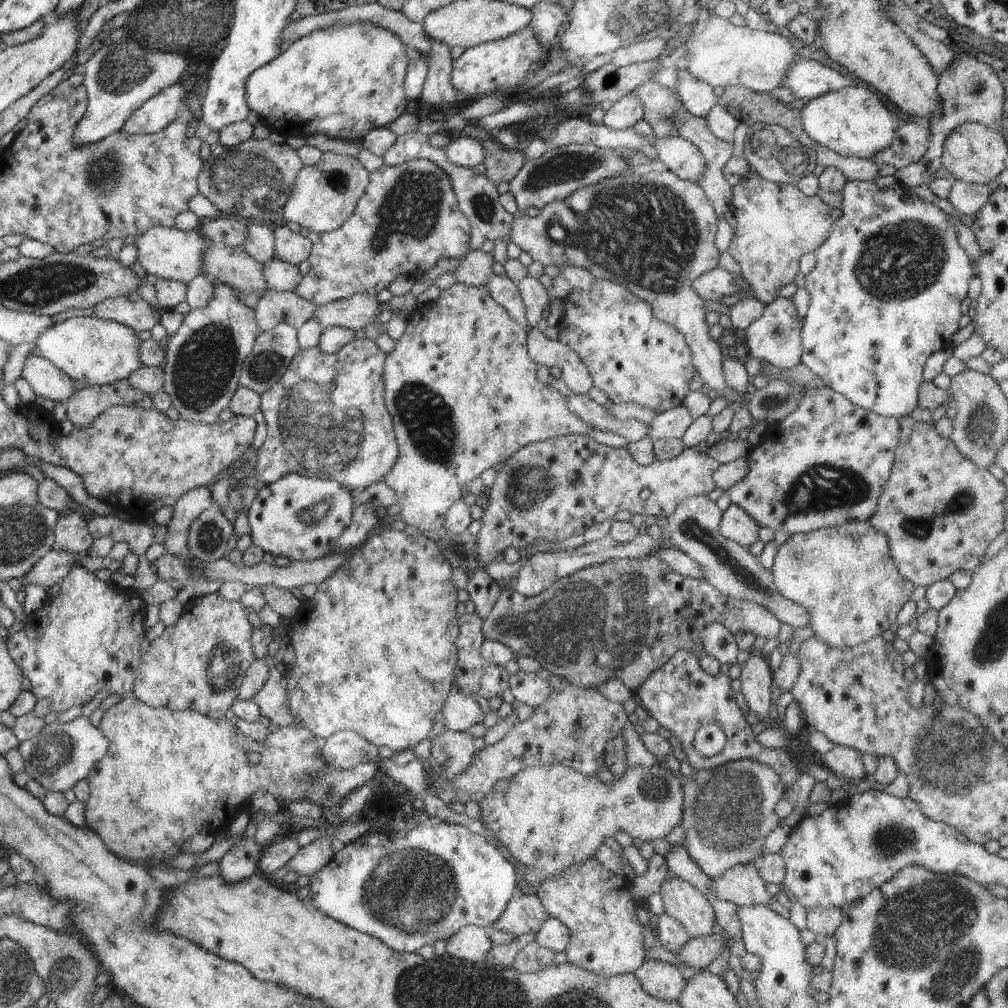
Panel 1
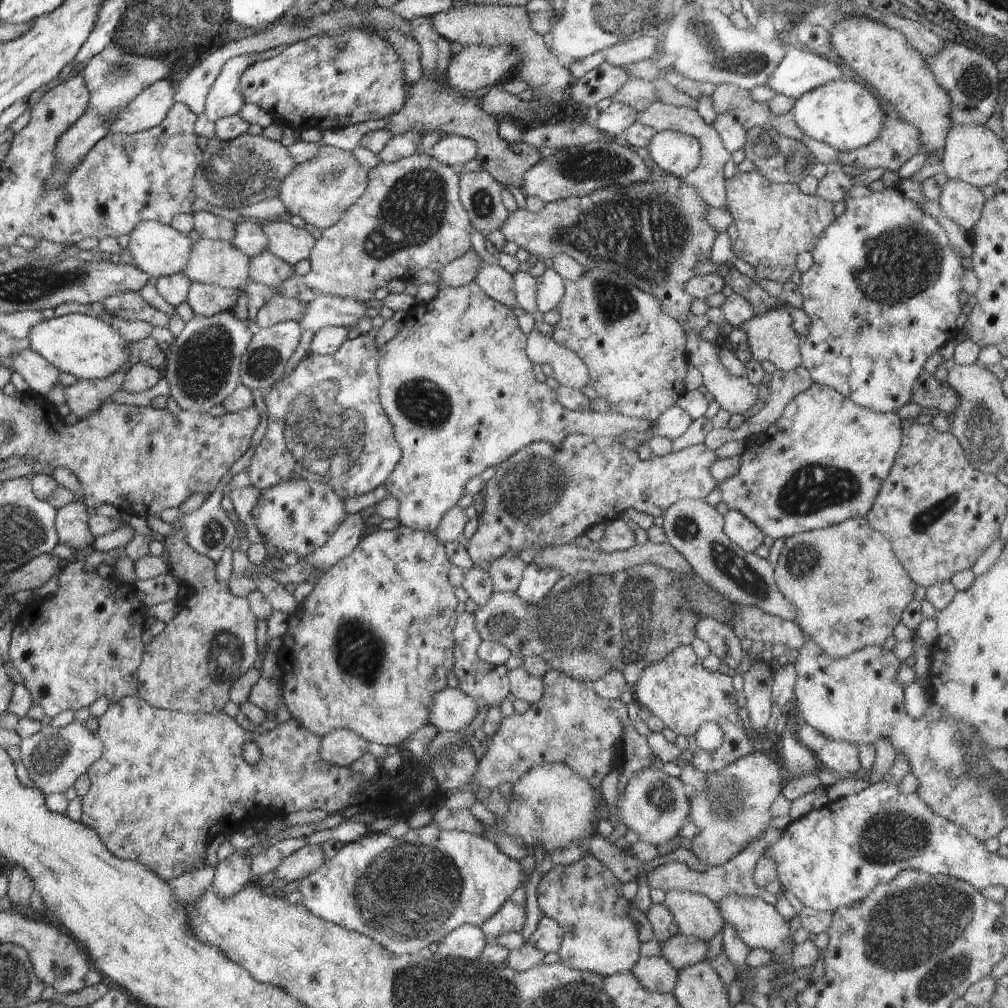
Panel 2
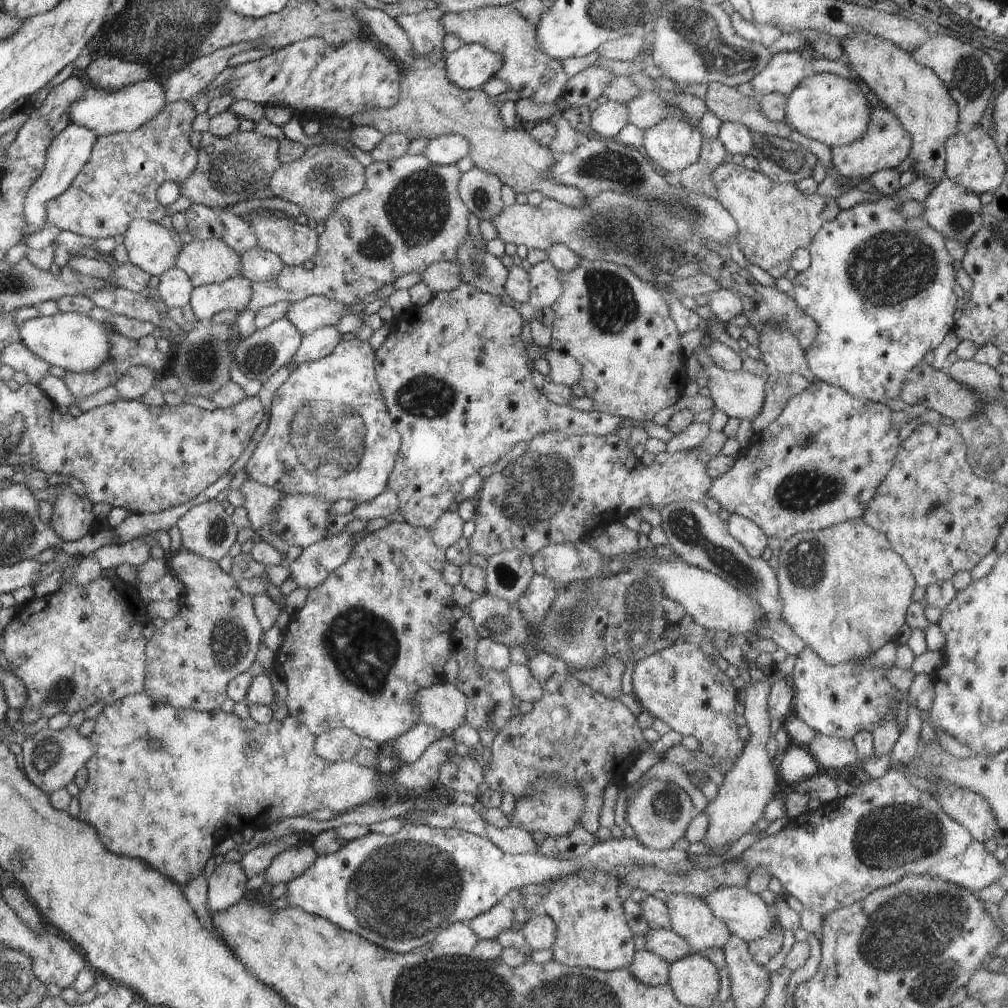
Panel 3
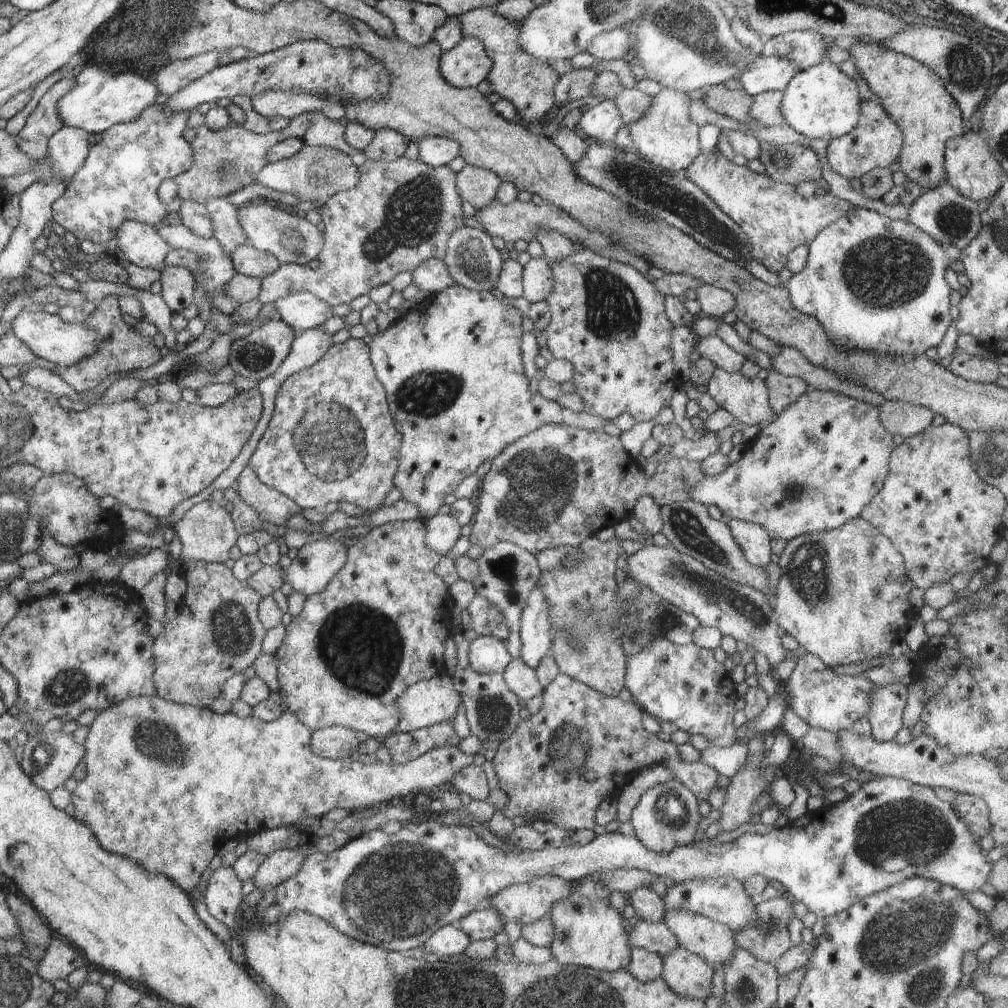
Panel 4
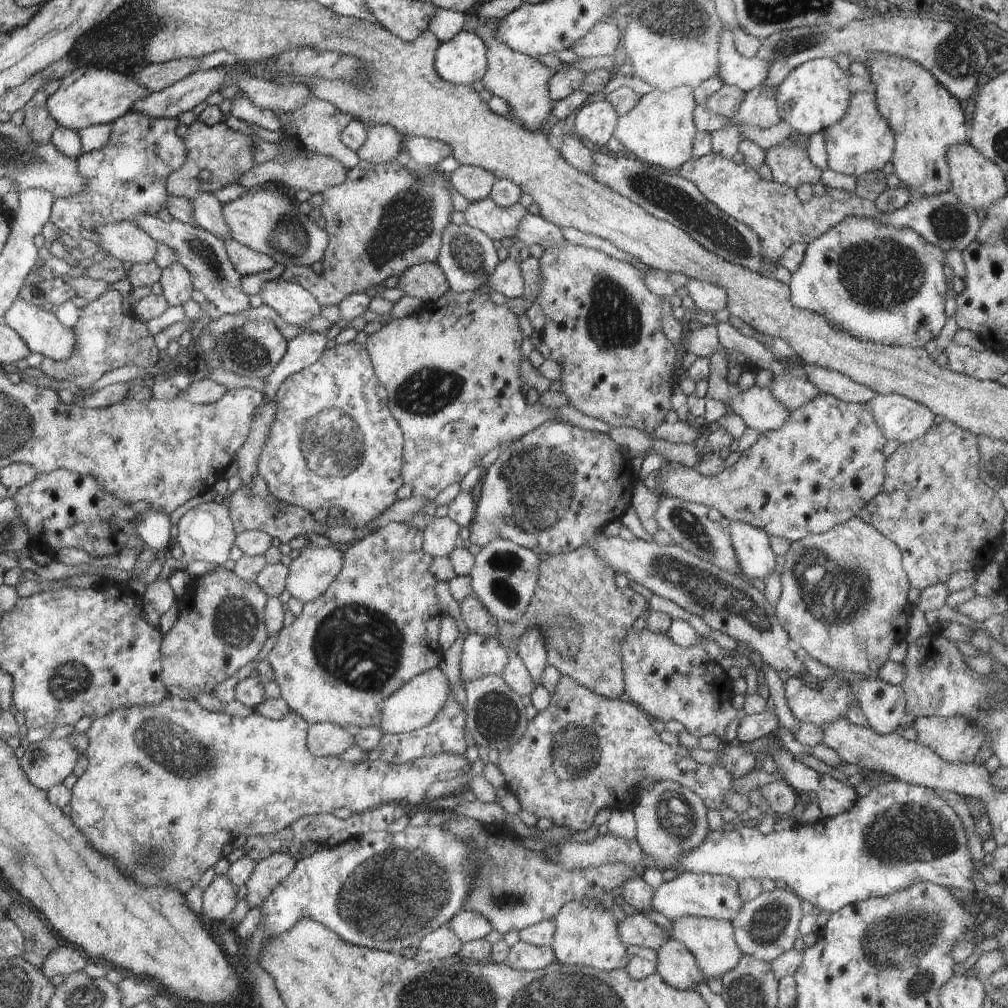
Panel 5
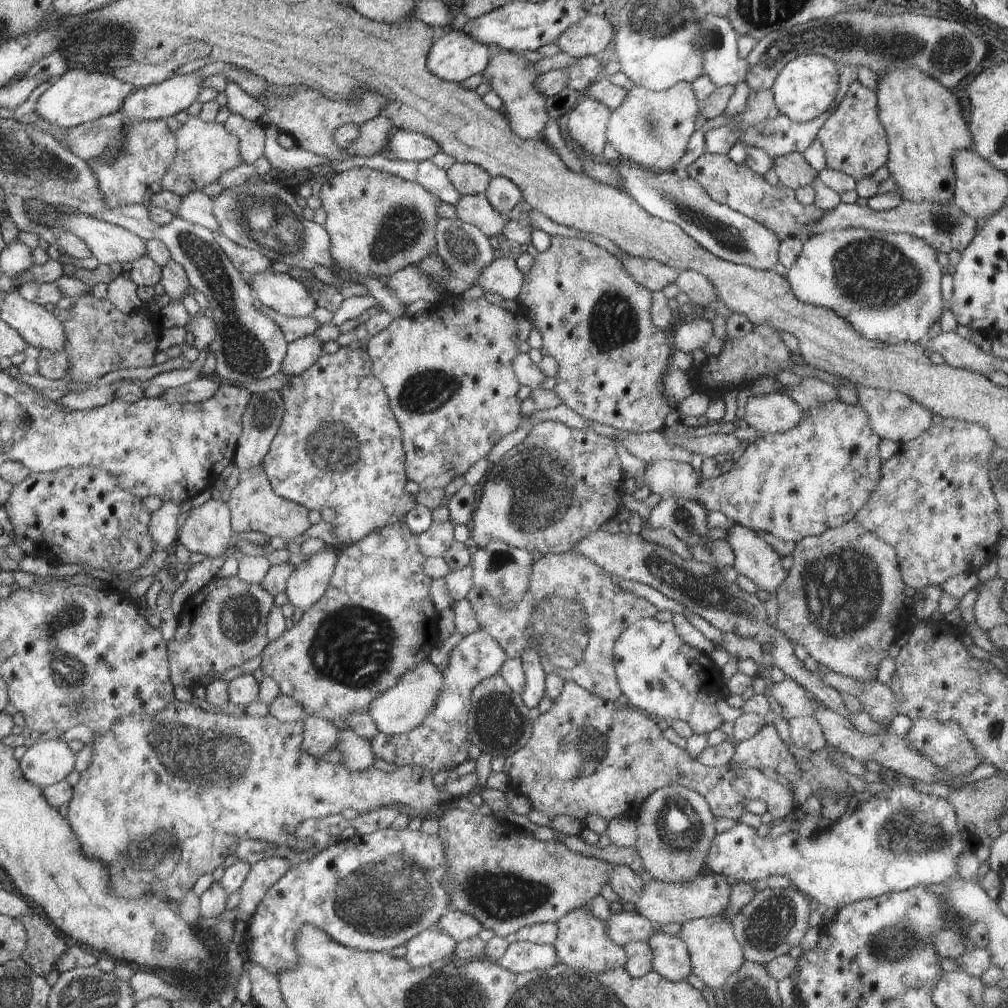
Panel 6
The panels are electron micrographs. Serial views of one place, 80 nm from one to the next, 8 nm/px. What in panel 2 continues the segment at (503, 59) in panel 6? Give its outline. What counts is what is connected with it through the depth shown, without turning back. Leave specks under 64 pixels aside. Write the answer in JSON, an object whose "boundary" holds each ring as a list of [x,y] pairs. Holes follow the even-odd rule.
{"boundary":[[[456,1],[450,10],[431,16],[432,28],[451,43],[461,43],[463,47],[484,45],[487,47],[509,46],[521,54],[521,62],[512,72],[512,77],[520,77],[530,84],[529,88],[539,90],[538,98],[551,96],[552,104],[558,104],[562,94],[574,79],[571,72],[562,66],[557,56],[550,50],[547,39],[534,32],[528,11],[524,7],[483,5]]]}

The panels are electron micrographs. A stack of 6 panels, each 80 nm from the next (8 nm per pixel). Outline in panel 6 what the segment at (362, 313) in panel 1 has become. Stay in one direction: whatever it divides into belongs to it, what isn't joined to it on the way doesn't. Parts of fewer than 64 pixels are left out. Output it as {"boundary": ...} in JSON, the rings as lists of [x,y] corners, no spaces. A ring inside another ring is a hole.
{"boundary":[[[270,270],[246,276],[248,284],[263,305],[289,317],[308,317],[317,304],[308,289],[288,273],[274,274]]]}

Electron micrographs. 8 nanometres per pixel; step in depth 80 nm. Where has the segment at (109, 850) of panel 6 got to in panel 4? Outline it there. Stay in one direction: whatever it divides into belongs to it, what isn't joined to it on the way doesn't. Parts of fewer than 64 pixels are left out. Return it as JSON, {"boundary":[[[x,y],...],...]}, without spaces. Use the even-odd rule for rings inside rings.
{"boundary":[[[158,695],[137,696],[124,699],[122,702],[109,706],[98,714],[94,722],[90,725],[89,733],[84,742],[87,748],[83,761],[86,763],[86,778],[77,784],[77,788],[71,793],[72,804],[74,805],[74,818],[88,824],[92,832],[96,834],[96,840],[104,850],[110,850],[114,854],[132,858],[138,862],[144,870],[151,873],[161,874],[168,877],[174,884],[183,891],[190,893],[200,882],[202,872],[210,866],[212,858],[218,850],[230,839],[246,835],[256,834],[268,829],[278,827],[288,827],[294,825],[299,820],[306,817],[322,817],[326,812],[334,808],[342,808],[348,813],[361,811],[367,807],[374,807],[380,803],[386,805],[398,803],[404,796],[416,796],[420,793],[430,792],[433,788],[451,782],[451,778],[460,772],[465,772],[470,768],[473,756],[463,753],[457,746],[446,745],[433,748],[425,752],[422,756],[407,762],[398,764],[394,762],[366,764],[346,757],[343,759],[325,759],[317,757],[311,749],[311,730],[304,726],[294,716],[294,713],[286,711],[276,720],[262,722],[256,717],[238,717],[234,713],[218,714],[211,709],[202,709],[192,705],[181,705],[170,701],[165,701]]]}

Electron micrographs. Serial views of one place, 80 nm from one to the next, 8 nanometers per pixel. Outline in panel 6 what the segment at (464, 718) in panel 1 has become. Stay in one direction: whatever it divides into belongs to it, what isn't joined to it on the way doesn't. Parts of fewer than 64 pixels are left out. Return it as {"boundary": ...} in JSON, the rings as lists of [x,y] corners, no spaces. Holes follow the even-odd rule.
{"boundary":[[[426,660],[414,670],[407,672],[391,689],[385,690],[377,699],[374,699],[368,714],[380,733],[390,736],[410,732],[413,728],[420,726],[433,711],[443,686],[440,668]]]}

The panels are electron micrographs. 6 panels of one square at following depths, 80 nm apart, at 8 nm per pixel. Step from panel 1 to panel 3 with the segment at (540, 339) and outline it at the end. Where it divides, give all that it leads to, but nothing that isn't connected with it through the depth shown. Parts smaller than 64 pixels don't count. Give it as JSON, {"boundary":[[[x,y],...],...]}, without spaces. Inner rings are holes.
{"boundary":[[[550,346],[541,348],[538,354],[550,364],[549,375],[554,383],[569,387],[579,384],[582,367],[573,356]]]}

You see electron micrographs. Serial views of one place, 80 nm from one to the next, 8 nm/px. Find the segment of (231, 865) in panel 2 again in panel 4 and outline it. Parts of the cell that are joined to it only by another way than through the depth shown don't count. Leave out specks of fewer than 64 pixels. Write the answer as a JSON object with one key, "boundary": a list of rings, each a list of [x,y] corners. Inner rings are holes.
{"boundary":[[[222,865],[212,871],[204,892],[208,912],[230,929],[234,929],[236,918],[242,909],[241,886],[242,881],[237,878],[234,869]]]}

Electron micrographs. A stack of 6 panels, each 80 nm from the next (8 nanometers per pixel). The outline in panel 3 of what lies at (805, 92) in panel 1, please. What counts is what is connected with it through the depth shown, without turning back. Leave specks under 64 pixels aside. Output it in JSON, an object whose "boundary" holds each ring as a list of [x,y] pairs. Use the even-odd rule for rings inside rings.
{"boundary":[[[800,49],[776,53],[769,66],[755,75],[750,83],[759,94],[780,93],[789,96],[805,78],[822,73],[834,73],[847,79],[855,77],[845,61],[815,57],[810,49]]]}

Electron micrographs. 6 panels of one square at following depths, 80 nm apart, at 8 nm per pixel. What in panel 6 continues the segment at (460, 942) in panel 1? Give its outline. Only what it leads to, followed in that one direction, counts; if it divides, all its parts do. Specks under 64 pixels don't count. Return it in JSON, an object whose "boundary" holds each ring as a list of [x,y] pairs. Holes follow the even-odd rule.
{"boundary":[[[434,927],[417,934],[405,944],[407,952],[404,959],[410,966],[416,968],[432,964],[434,960],[442,958],[448,962],[457,944],[449,934]]]}

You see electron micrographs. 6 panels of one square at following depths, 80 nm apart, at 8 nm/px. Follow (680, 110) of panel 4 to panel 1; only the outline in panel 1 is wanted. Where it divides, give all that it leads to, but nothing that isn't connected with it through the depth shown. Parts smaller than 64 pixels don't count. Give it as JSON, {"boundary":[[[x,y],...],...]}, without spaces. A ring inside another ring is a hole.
{"boundary":[[[676,135],[667,139],[654,139],[650,148],[668,171],[680,180],[698,185],[697,182],[705,173],[706,161],[697,146]]]}

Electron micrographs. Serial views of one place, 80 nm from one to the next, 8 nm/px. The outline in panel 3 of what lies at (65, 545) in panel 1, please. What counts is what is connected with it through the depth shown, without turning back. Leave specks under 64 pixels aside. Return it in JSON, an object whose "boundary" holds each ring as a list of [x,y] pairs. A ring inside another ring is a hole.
{"boundary":[[[66,485],[56,504],[52,505],[52,519],[50,526],[63,540],[73,543],[83,536],[100,530],[100,520],[92,513],[92,503],[85,498],[79,498]],[[98,526],[98,528],[95,528]]]}

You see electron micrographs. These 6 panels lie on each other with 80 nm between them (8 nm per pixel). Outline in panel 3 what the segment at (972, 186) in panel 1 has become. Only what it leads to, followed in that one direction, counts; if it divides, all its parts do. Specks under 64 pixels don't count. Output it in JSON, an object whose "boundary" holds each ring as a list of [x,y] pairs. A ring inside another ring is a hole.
{"boundary":[[[943,177],[936,185],[936,188],[930,193],[930,196],[923,200],[926,206],[924,213],[920,216],[929,225],[938,229],[947,239],[955,238],[968,244],[971,236],[981,225],[980,196],[969,193],[964,187],[953,182],[948,177]]]}

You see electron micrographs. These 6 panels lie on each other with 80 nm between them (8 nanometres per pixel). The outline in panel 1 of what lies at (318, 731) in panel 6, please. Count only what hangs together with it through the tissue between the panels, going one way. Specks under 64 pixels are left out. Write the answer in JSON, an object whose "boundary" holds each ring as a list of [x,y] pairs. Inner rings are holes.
{"boundary":[[[344,729],[321,739],[320,749],[326,766],[348,770],[362,763],[379,764],[378,747],[356,731]]]}

